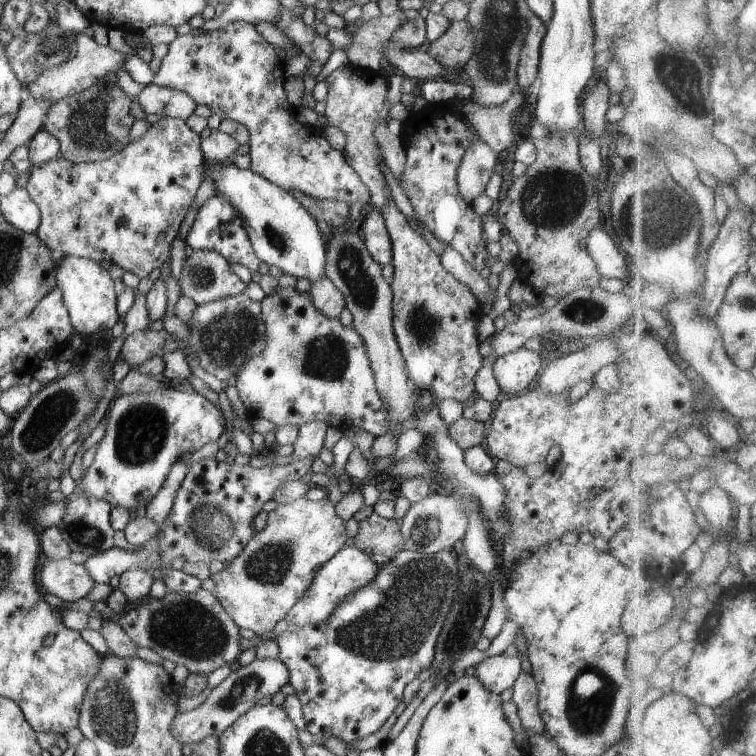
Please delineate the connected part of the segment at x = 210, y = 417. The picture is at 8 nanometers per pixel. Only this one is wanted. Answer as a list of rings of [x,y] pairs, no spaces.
[[[171,386],[148,394],[120,394],[114,403],[108,405],[105,414],[106,418],[101,422],[106,427],[106,432],[97,445],[92,464],[80,479],[78,490],[88,498],[106,500],[113,507],[128,510],[146,506],[154,498],[176,460],[186,458],[208,442],[216,442],[225,432],[225,419],[222,418],[220,408],[216,408],[210,400],[206,400],[197,392],[180,392]]]

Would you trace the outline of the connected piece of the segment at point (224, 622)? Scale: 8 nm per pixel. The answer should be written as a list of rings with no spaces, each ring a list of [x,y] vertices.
[[[202,588],[192,594],[176,594],[176,592],[167,590],[166,596],[162,596],[160,600],[146,599],[141,604],[128,605],[115,619],[138,647],[150,648],[163,660],[170,660],[176,665],[186,666],[192,674],[208,676],[210,672],[214,672],[222,666],[230,666],[244,650],[240,645],[240,628],[234,624],[215,595]]]

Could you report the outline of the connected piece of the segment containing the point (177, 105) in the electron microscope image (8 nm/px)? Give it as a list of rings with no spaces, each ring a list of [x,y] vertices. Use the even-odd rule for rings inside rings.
[[[154,83],[146,85],[135,100],[147,115],[156,114],[183,121],[186,121],[197,106],[194,99],[186,92]]]

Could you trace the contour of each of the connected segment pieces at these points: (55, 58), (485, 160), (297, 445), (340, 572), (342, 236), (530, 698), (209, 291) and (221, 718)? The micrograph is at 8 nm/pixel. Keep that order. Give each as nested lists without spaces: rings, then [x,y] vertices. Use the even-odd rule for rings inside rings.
[[[53,19],[42,30],[30,33],[23,27],[17,26],[13,30],[12,40],[4,48],[6,48],[6,56],[16,78],[26,87],[30,82],[34,82],[44,70],[62,64],[68,59],[67,47],[74,43],[74,38],[76,38],[74,31],[63,30],[58,26],[56,19]]]
[[[474,135],[472,144],[469,144],[456,172],[458,192],[466,202],[471,203],[477,196],[483,194],[487,182],[494,174],[496,164],[498,164],[496,152]]]
[[[316,421],[307,422],[299,426],[297,439],[291,444],[294,448],[293,460],[308,460],[308,458],[312,458],[312,462],[314,462],[318,459],[324,444],[327,428],[327,424]]]
[[[344,545],[342,550],[339,550],[318,569],[312,584],[304,592],[304,596],[286,613],[287,623],[289,625],[306,626],[306,624],[326,622],[330,618],[330,614],[334,612],[334,608],[342,602],[342,598],[346,598],[354,590],[366,586],[368,582],[372,582],[378,576],[378,570],[380,570],[380,566],[366,552],[358,550],[358,547],[354,545]]]
[[[357,228],[334,230],[326,238],[326,274],[334,286],[342,292],[345,307],[353,316],[351,326],[362,337],[370,368],[374,371],[378,394],[386,406],[390,430],[395,440],[408,429],[400,424],[414,415],[414,384],[408,378],[404,357],[393,332],[393,294],[382,275],[382,267],[370,256]]]
[[[522,672],[513,684],[513,689],[511,700],[517,706],[518,716],[526,736],[530,738],[532,734],[543,734],[546,728],[538,714],[538,688],[536,688],[534,677],[529,673]]]
[[[198,249],[186,257],[179,285],[181,296],[200,305],[234,297],[242,293],[247,284],[230,270],[230,262],[224,256]]]
[[[256,658],[250,664],[238,668],[236,672],[231,672],[196,709],[176,714],[170,726],[172,734],[180,744],[197,743],[208,736],[218,736],[228,726],[232,726],[239,716],[256,706],[262,697],[266,694],[273,696],[289,682],[290,674],[280,659]]]

